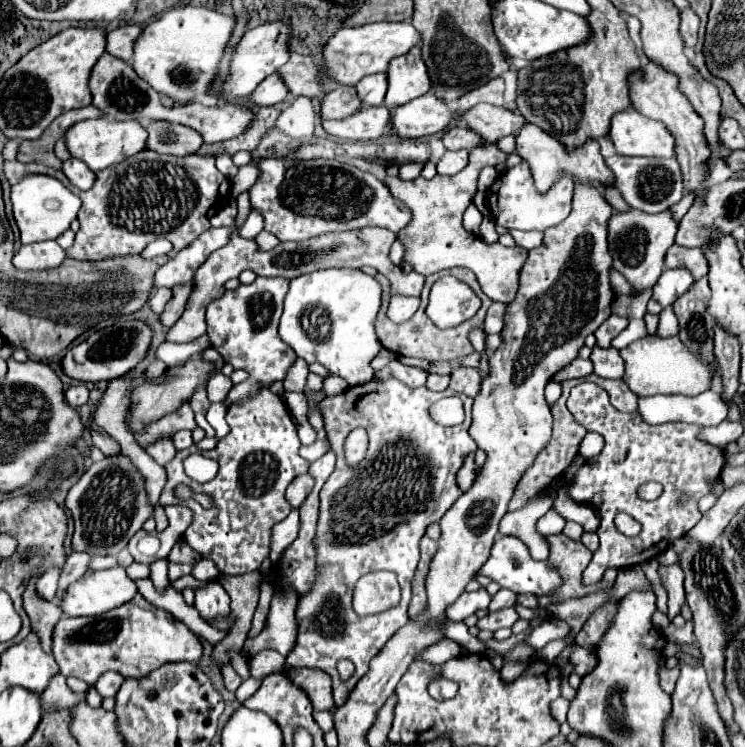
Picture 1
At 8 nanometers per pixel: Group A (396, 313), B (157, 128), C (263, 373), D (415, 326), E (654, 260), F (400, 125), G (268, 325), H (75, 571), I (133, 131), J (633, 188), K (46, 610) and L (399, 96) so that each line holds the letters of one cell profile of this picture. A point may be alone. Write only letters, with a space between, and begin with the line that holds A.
A
B
C G
D
E
F
H
I
J
K
L

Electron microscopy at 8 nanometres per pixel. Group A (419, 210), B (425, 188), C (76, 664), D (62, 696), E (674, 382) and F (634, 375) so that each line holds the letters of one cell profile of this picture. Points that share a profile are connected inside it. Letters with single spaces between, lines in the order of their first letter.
A B
C
D
E F

